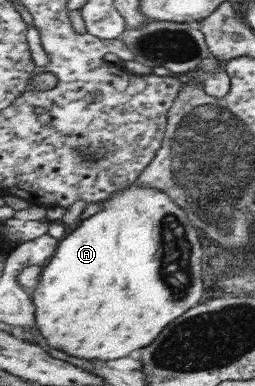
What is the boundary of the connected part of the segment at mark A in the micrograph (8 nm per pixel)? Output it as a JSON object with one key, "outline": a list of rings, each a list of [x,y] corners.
{"outline":[[[139,183],[131,188],[125,189],[109,197],[107,201],[99,202],[103,209],[90,218],[81,222],[76,229],[67,234],[60,240],[59,247],[50,262],[44,267],[41,274],[39,286],[31,295],[35,307],[37,307],[37,327],[41,329],[46,343],[65,351],[67,355],[81,357],[81,359],[121,359],[131,355],[133,351],[139,351],[149,347],[161,335],[169,324],[172,324],[177,318],[193,309],[195,305],[201,303],[201,297],[205,293],[205,283],[203,283],[203,245],[199,239],[197,229],[191,225],[190,218],[185,215],[181,205],[179,205],[168,194],[161,191],[140,187]]]}

